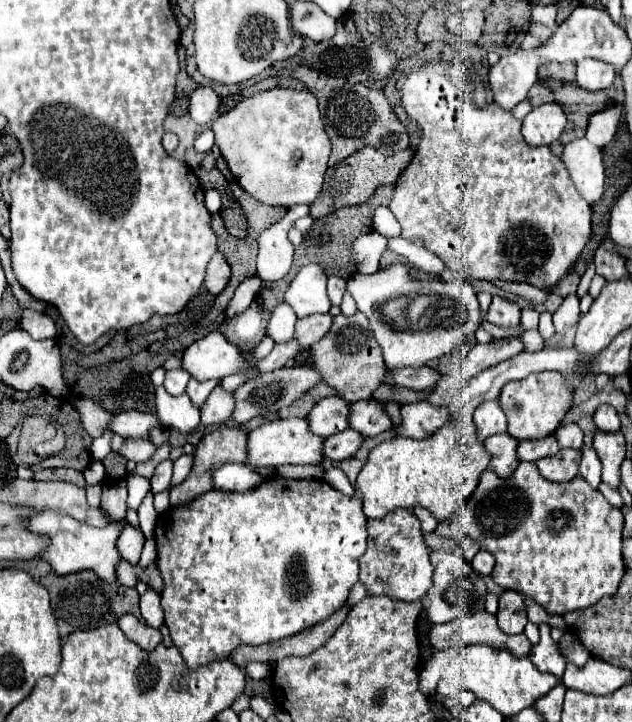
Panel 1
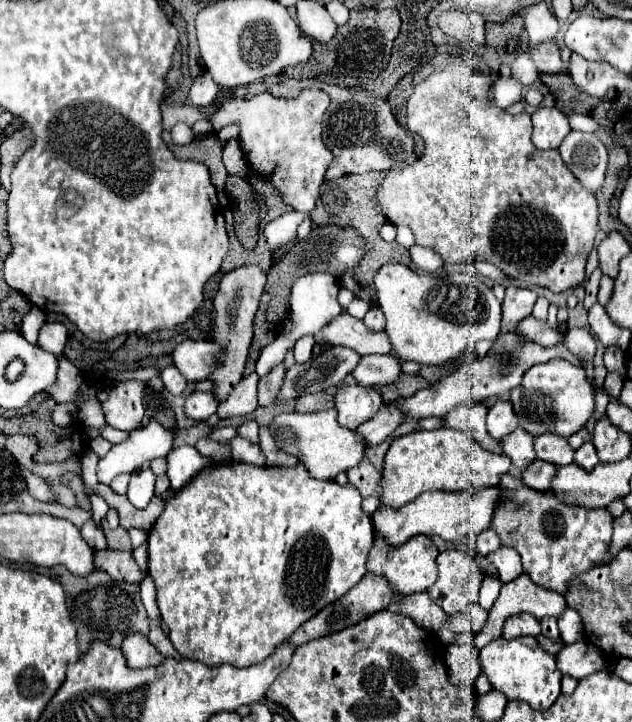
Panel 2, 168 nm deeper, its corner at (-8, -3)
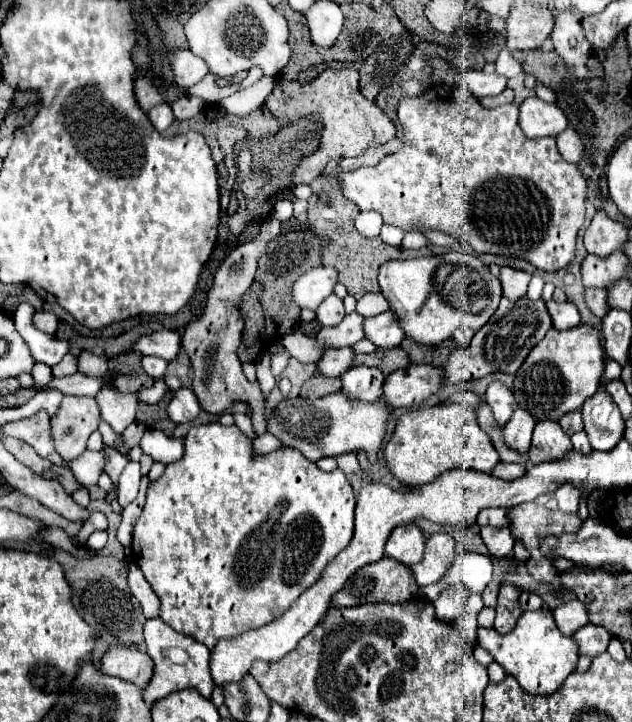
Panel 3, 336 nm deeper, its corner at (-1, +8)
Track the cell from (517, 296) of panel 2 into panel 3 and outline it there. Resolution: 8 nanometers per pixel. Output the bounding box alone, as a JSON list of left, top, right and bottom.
[500,267,530,301]

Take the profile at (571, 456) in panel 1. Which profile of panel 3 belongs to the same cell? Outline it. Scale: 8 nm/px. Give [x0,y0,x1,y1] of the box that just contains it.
[492,463,526,481]

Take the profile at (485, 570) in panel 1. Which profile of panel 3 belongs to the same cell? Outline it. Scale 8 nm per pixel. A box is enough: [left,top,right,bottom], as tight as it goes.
[480,527,514,559]

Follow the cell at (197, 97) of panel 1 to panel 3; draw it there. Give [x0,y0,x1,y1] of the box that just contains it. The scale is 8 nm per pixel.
[170,49,208,89]

